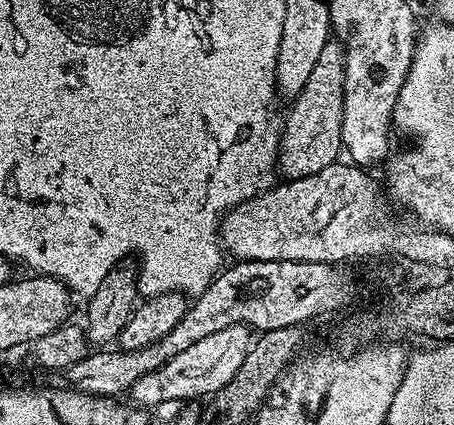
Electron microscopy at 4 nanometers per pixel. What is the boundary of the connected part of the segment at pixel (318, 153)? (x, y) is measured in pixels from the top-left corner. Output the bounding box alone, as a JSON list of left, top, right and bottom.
[277,41,346,180]

